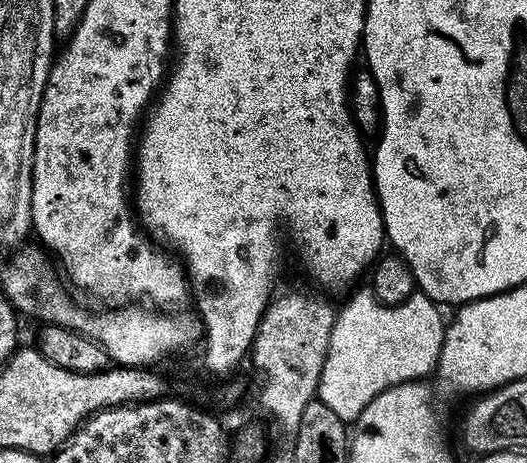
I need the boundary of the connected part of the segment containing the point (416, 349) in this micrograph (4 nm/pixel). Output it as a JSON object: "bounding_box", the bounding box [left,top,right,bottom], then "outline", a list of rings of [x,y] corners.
{"bounding_box":[316,287,447,423],"outline":[[[362,287],[362,289],[357,290],[353,298],[342,309],[339,309],[339,312],[336,314],[333,330],[331,331],[331,343],[327,347],[327,359],[323,363],[323,371],[319,375],[316,400],[327,403],[327,407],[331,407],[331,411],[335,411],[335,415],[339,415],[339,419],[343,419],[346,423],[355,423],[359,419],[359,415],[363,415],[363,407],[367,407],[367,403],[371,403],[371,399],[375,399],[375,395],[379,395],[396,385],[401,385],[404,381],[419,381],[428,378],[428,373],[432,374],[436,370],[437,360],[441,354],[447,328],[446,318],[441,318],[440,311],[442,312],[438,302],[432,301],[424,295],[411,296],[398,305],[383,305],[373,296],[371,289]]]}

